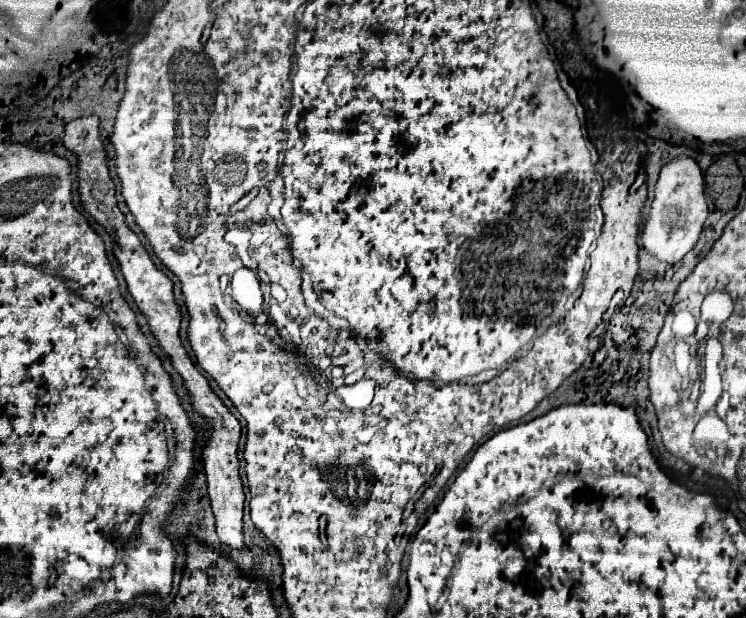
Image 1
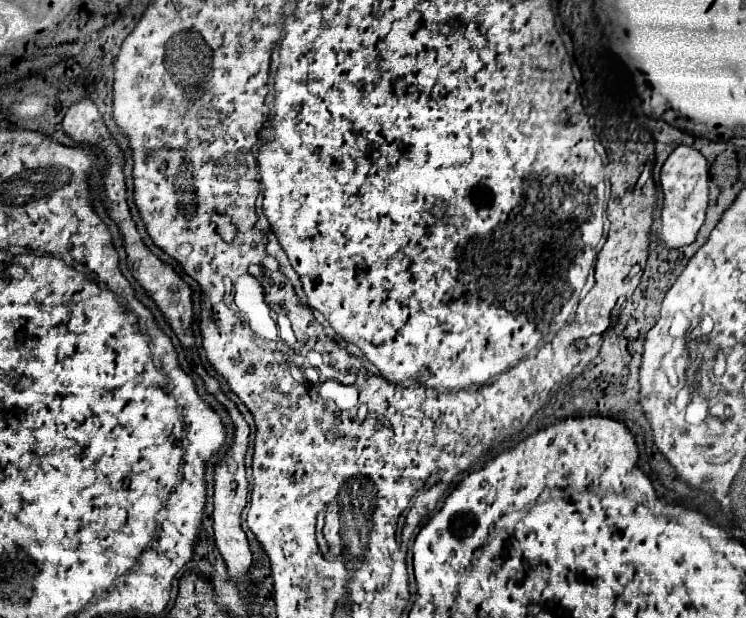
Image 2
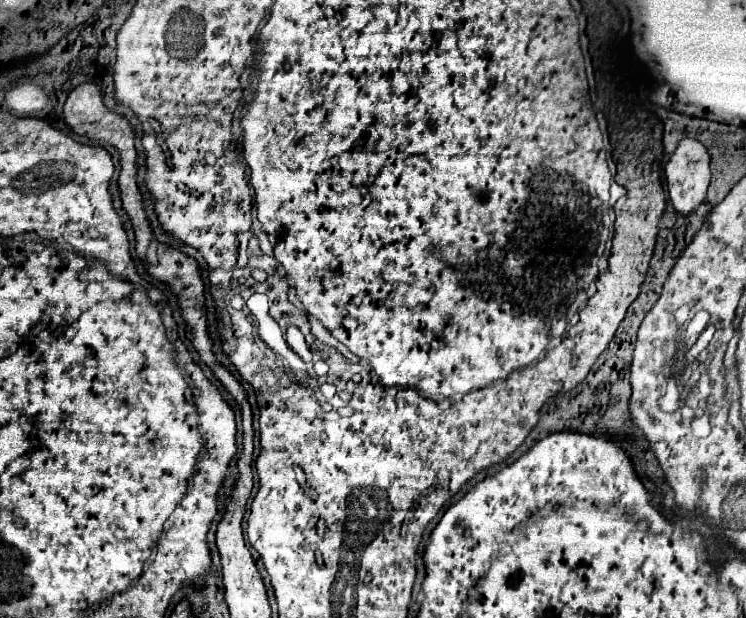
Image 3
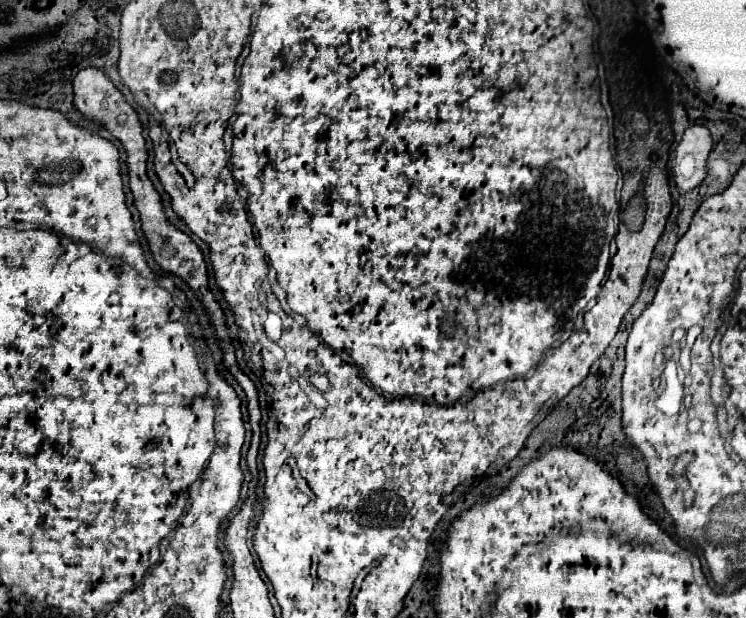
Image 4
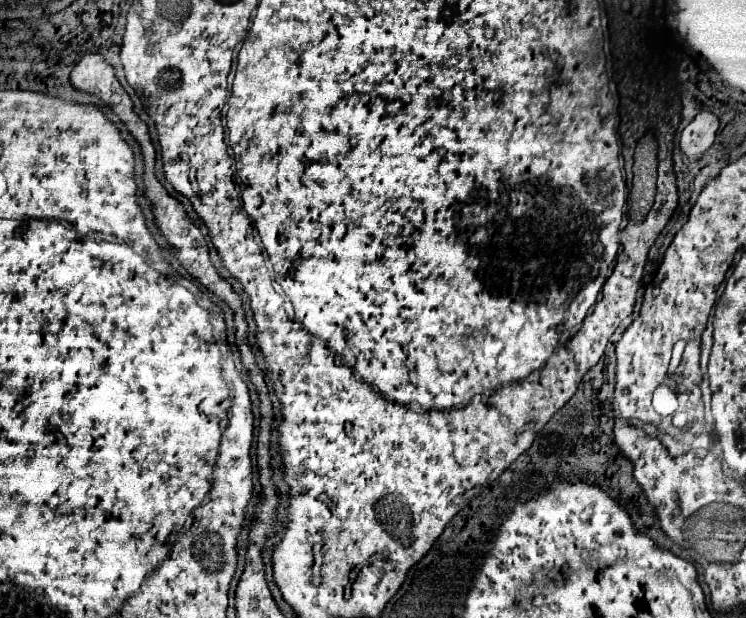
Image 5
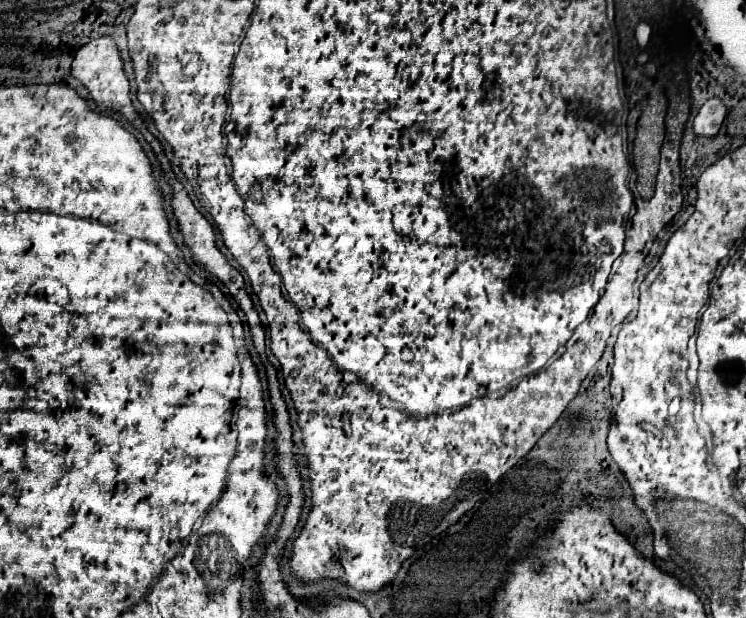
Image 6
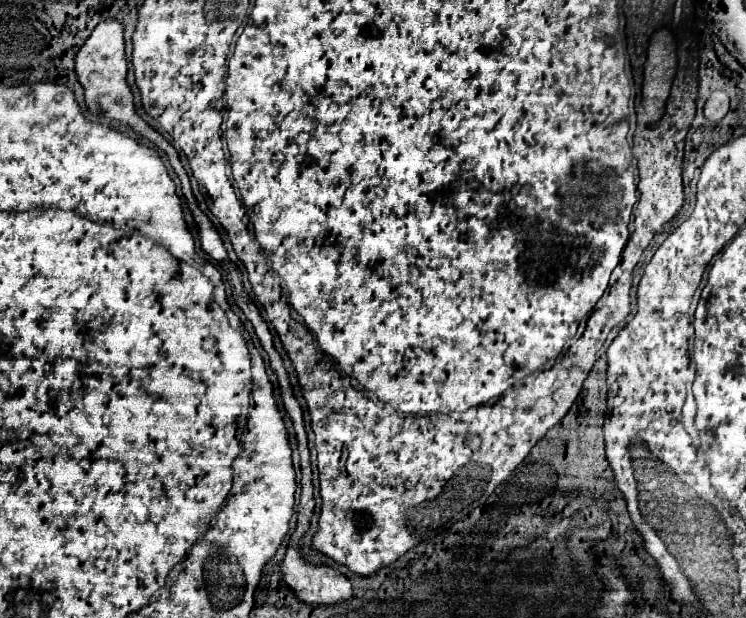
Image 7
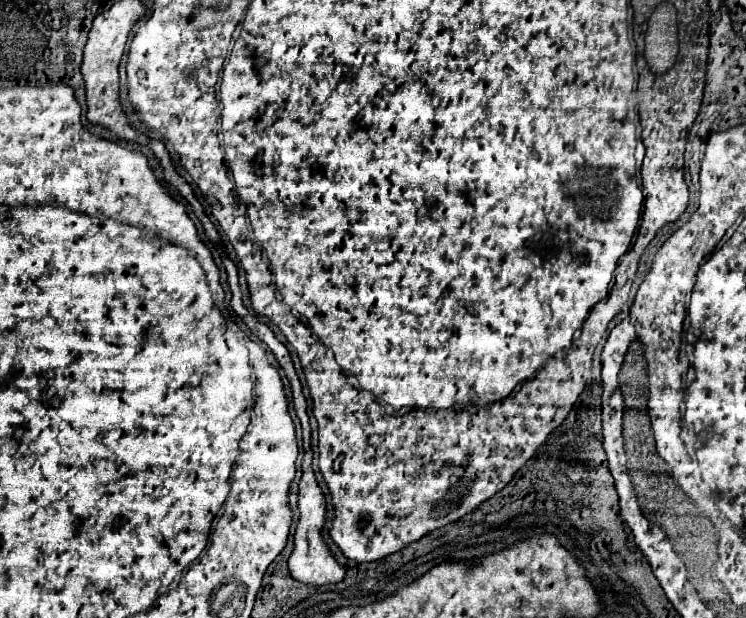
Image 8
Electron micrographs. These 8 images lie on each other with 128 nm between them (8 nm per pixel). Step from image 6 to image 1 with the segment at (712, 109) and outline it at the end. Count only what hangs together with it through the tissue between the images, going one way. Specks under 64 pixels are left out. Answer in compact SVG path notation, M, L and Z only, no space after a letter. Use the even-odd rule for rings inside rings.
M674 158L662 166L650 216L642 230L644 248L664 262L678 262L686 252L694 248L700 238L704 220L708 216L708 204L704 196L704 178L694 158Z

